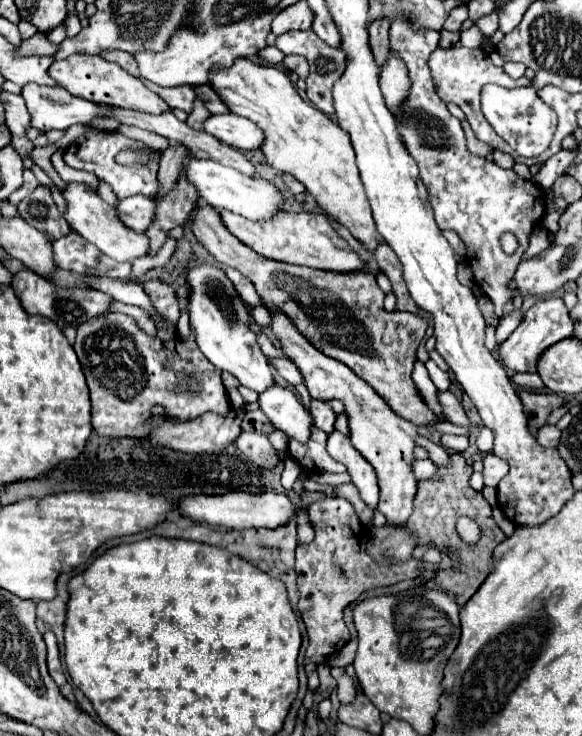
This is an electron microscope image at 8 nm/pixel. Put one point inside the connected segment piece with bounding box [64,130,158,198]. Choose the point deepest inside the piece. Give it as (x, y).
(95, 151)

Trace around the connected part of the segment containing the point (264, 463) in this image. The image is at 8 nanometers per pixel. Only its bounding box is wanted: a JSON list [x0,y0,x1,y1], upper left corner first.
[236,432,280,470]

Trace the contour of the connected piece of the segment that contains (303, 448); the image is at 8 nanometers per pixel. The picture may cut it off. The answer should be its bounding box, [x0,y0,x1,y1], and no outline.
[288,426,346,472]

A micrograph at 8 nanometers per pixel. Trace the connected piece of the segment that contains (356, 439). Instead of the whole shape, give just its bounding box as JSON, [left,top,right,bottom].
[270,312,420,524]

